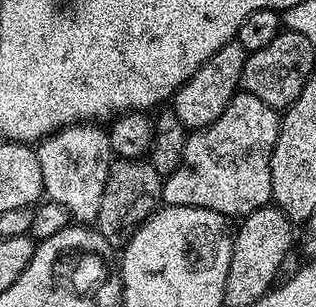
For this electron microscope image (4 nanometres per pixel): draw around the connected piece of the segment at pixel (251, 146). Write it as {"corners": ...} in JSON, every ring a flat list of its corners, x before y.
{"corners":[[244,92,234,94,227,104,223,116,202,130,194,130,185,139,183,158,175,172,164,175,161,183,160,201,166,206,198,206,225,215,230,220,246,218,251,212,273,202,271,192,271,152,279,136,281,114,263,104,259,96]]}

